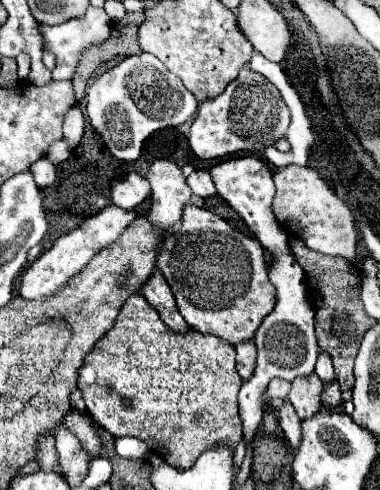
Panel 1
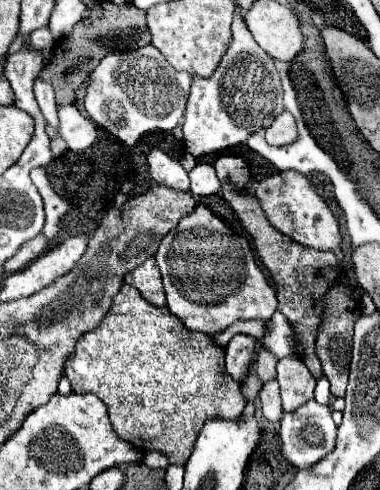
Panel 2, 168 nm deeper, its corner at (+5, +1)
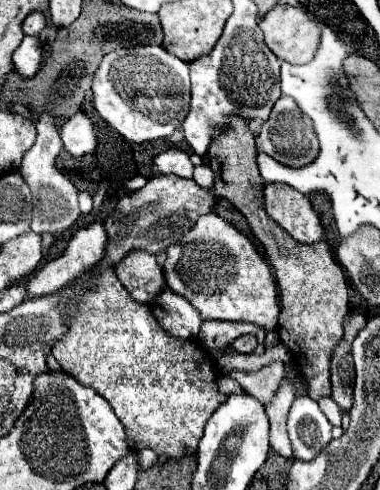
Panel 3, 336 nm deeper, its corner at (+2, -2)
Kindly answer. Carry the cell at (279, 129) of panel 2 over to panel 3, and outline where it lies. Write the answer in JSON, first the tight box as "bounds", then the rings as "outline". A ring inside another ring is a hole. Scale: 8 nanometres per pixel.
{"bounds":[259,95,319,167],"outline":[[[285,95],[275,103],[271,117],[263,123],[261,135],[259,135],[259,147],[273,159],[277,159],[285,165],[291,165],[291,167],[303,167],[319,151],[319,143],[317,143],[317,135],[313,131],[311,119],[301,113],[301,109],[297,107],[297,103],[291,97],[285,97]]]}

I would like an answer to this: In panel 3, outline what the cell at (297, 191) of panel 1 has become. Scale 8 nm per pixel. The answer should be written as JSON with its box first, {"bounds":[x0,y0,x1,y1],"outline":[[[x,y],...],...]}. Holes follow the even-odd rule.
{"bounds":[265,183,325,243],"outline":[[[285,183],[265,185],[265,211],[299,243],[319,243],[325,239],[323,223],[309,197]]]}

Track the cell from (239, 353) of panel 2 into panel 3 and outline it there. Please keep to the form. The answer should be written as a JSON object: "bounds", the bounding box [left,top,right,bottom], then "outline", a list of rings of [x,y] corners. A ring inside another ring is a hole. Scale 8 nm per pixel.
{"bounds":[233,335,257,353],"outline":[[[241,335],[239,339],[233,341],[233,347],[237,353],[253,353],[253,349],[257,347],[255,335]]]}

